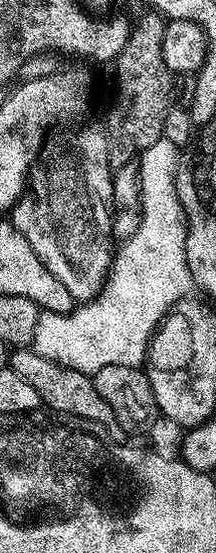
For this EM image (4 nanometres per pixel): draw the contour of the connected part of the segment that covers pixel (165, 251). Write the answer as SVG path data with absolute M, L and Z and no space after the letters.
M159 139L144 151L140 158L140 188L142 191L142 218L136 235L132 235L117 250L112 268L102 286L101 293L93 301L87 301L75 308L69 315L63 313L39 312L38 326L34 336L33 352L68 369L94 374L100 367L109 365L143 364L148 353L148 342L162 324L167 313L187 296L192 289L188 263L186 262L186 218L176 191L179 146Z

